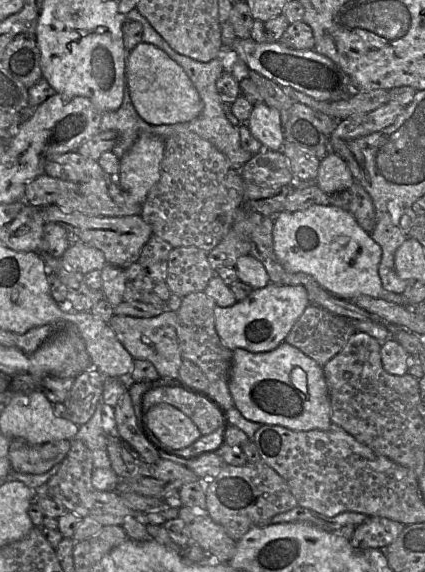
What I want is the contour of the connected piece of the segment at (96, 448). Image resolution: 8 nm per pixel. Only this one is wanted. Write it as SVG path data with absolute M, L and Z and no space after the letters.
M101 399L93 417L79 426L76 435L76 438L80 439L90 450L95 468L111 468L107 453L108 436L117 436L114 408L105 404Z

